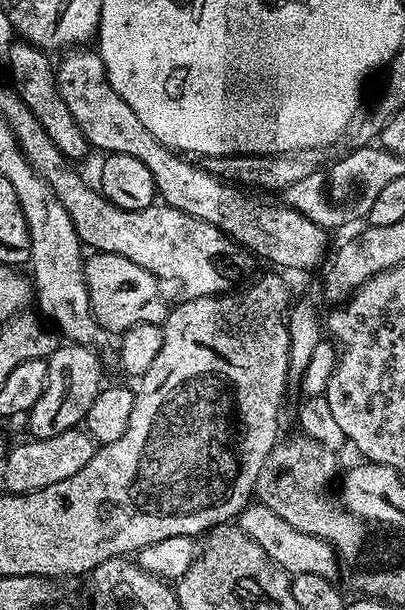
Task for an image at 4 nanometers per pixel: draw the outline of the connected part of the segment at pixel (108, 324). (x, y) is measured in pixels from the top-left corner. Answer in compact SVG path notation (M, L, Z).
M90 253L85 264L85 283L93 317L110 335L120 336L135 328L135 324L161 326L169 317L171 306L161 295L162 283L147 268L139 268L139 264L127 260L127 256Z

